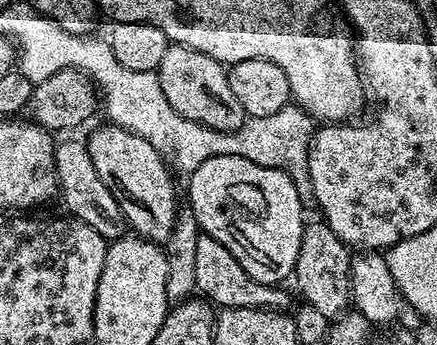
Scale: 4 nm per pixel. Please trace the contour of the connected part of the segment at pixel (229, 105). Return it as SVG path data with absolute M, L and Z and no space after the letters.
M169 43L166 55L155 74L160 79L162 94L166 94L166 102L170 102L170 106L175 112L182 114L182 118L210 126L210 130L219 132L233 132L244 125L246 117L242 105L230 91L228 68L210 58L210 54Z

